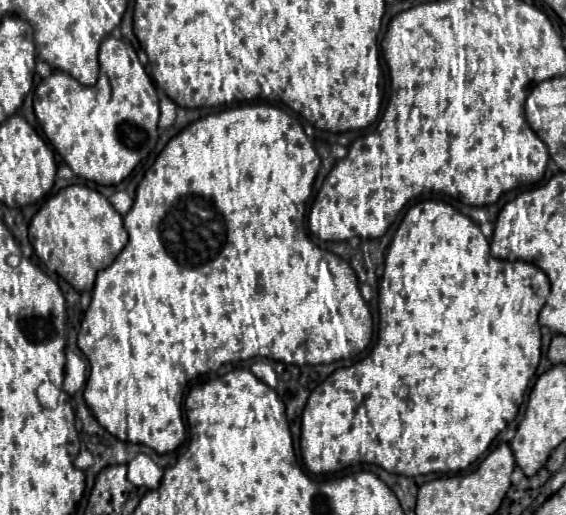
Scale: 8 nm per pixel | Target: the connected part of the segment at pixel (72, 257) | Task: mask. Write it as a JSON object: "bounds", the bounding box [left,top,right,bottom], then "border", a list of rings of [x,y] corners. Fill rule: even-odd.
{"bounds":[30,186,128,292],"border":[[[68,186],[50,196],[32,218],[30,242],[48,270],[62,276],[78,292],[84,292],[94,288],[96,272],[108,268],[128,244],[128,232],[124,232],[122,216],[102,194],[86,186]]]}

